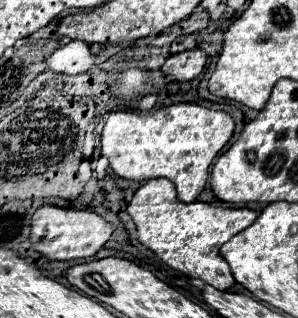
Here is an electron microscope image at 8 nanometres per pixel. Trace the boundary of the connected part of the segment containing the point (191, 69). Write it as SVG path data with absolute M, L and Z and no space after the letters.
M200 48L184 50L180 54L168 56L166 62L164 62L164 66L162 66L162 72L166 76L172 76L178 82L186 82L186 80L196 78L204 70L206 60L208 60L208 56Z

